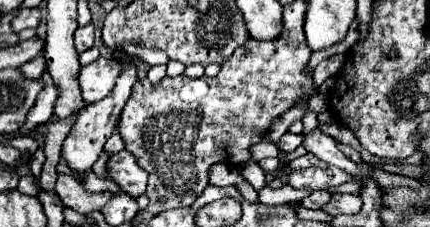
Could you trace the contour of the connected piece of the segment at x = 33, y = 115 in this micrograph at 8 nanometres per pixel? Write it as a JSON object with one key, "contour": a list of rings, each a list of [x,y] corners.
{"contour":[[[44,69],[42,83],[44,83],[44,87],[42,87],[42,91],[40,91],[40,95],[36,99],[36,105],[32,107],[32,111],[26,117],[26,123],[46,123],[52,117],[52,113],[54,113],[54,105],[56,105],[60,89],[52,81],[48,69]]]}

